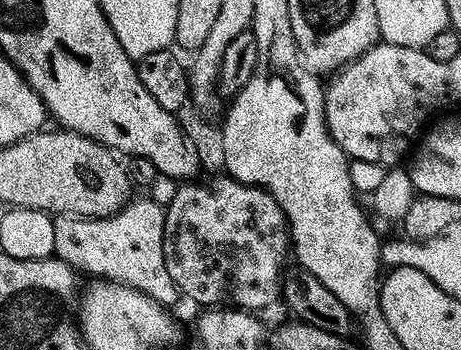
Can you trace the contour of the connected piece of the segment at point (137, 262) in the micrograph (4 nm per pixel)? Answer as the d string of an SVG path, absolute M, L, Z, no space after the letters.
M129 199L123 209L113 216L85 218L82 216L57 215L54 219L54 256L66 261L69 266L81 273L89 272L89 277L101 280L113 280L119 284L130 286L142 294L146 294L154 302L172 306L175 300L181 299L178 286L170 273L166 271L166 258L162 250L164 241L164 208L152 200Z

